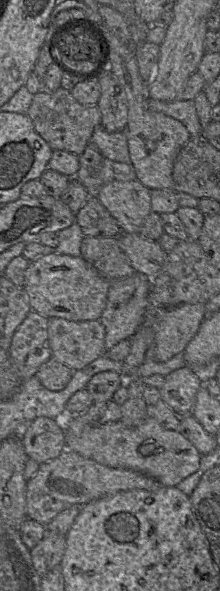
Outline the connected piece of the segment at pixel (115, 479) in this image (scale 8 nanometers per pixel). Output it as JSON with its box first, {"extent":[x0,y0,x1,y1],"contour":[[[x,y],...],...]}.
{"extent":[27,450,164,526],"contour":[[[64,450],[59,457],[40,464],[37,473],[27,482],[27,518],[47,526],[60,512],[73,505],[85,506],[120,491],[134,489],[155,491],[160,487],[164,486],[147,475],[130,469],[110,468],[71,450]]]}

